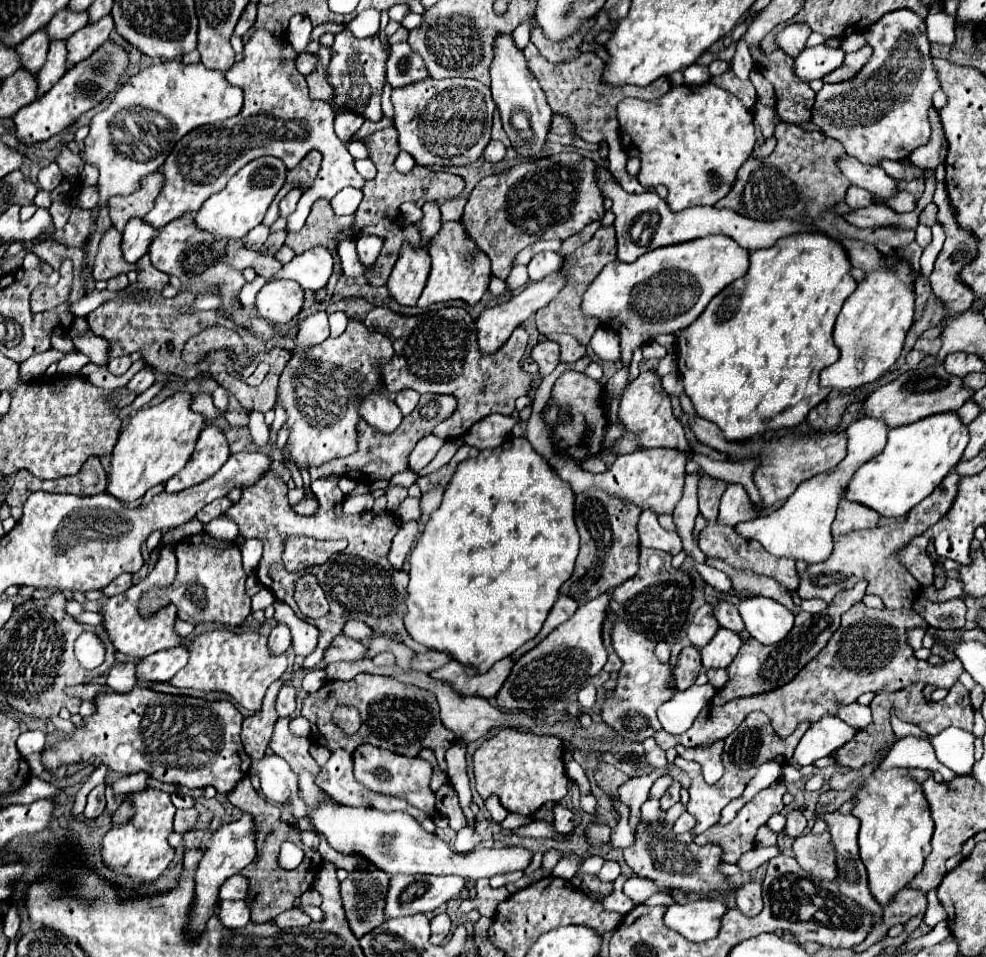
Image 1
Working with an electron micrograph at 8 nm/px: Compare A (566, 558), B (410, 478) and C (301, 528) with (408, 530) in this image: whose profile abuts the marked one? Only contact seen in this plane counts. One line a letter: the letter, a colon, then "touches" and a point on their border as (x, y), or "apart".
A: touches (410, 549)
B: apart
C: touches (389, 550)

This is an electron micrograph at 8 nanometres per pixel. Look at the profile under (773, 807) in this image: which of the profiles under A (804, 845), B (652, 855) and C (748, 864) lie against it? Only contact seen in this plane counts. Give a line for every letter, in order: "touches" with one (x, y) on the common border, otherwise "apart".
A: apart
B: touches (711, 843)
C: touches (744, 853)

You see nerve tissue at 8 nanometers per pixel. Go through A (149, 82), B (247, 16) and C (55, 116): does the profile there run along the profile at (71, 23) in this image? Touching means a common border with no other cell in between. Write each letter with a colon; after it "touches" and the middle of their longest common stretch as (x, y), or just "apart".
A: apart
B: apart
C: apart

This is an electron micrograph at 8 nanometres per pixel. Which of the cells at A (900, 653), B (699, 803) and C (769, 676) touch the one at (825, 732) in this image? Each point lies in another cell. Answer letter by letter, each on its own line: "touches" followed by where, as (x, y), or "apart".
A: touches (821, 716)
B: touches (799, 740)
C: apart

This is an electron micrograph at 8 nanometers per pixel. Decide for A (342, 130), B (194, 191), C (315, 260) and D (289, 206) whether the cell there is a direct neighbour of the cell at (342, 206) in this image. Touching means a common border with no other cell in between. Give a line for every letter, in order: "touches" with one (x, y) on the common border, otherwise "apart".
A: apart
B: touches (343, 188)
C: apart
D: apart

